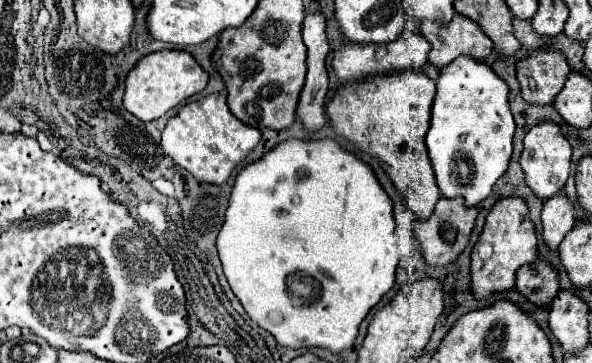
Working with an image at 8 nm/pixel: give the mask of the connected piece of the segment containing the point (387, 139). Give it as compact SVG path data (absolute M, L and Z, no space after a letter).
M420 70L378 76L360 84L346 84L338 88L326 112L338 136L356 144L362 152L378 158L390 168L384 172L394 186L408 198L416 220L428 220L434 204L440 200L440 190L434 180L432 164L424 144L430 126L430 108L436 96L436 84Z

